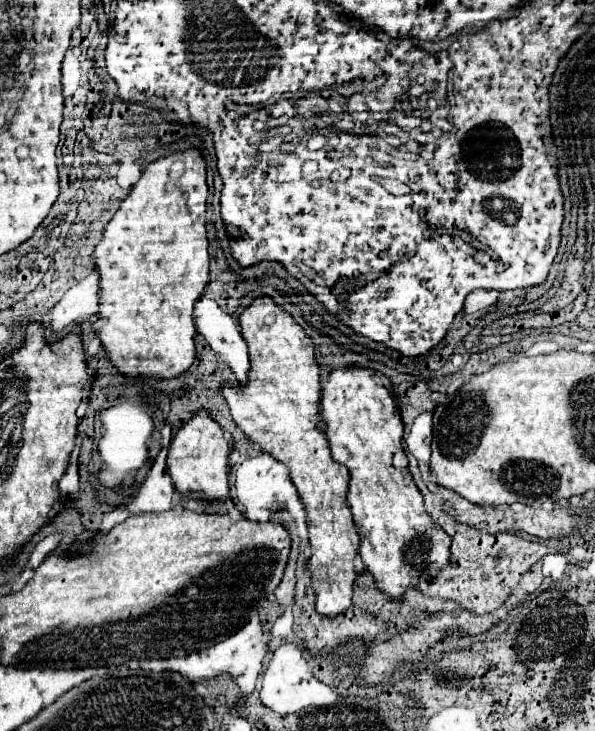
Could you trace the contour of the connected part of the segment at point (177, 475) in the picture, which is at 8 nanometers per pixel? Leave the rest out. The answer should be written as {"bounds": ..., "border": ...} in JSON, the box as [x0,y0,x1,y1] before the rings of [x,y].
{"bounds":[167,412,229,500],"border":[[[197,412],[189,422],[185,422],[169,446],[167,470],[173,480],[173,486],[179,494],[187,496],[199,492],[203,500],[223,500],[229,494],[227,480],[227,462],[229,462],[229,442],[223,438],[221,426],[207,414]]]}

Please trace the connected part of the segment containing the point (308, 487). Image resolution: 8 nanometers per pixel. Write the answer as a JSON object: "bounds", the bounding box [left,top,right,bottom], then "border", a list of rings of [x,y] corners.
{"bounds":[221,298,359,618],"border":[[[257,298],[243,310],[239,320],[251,356],[249,382],[245,386],[225,384],[221,392],[231,408],[233,420],[245,436],[289,468],[291,480],[307,508],[311,542],[309,570],[317,594],[317,612],[335,618],[351,606],[353,582],[357,578],[353,560],[359,552],[359,534],[345,500],[349,490],[349,470],[331,458],[327,436],[319,428],[321,384],[319,366],[313,354],[315,348],[291,314],[271,298]]]}

